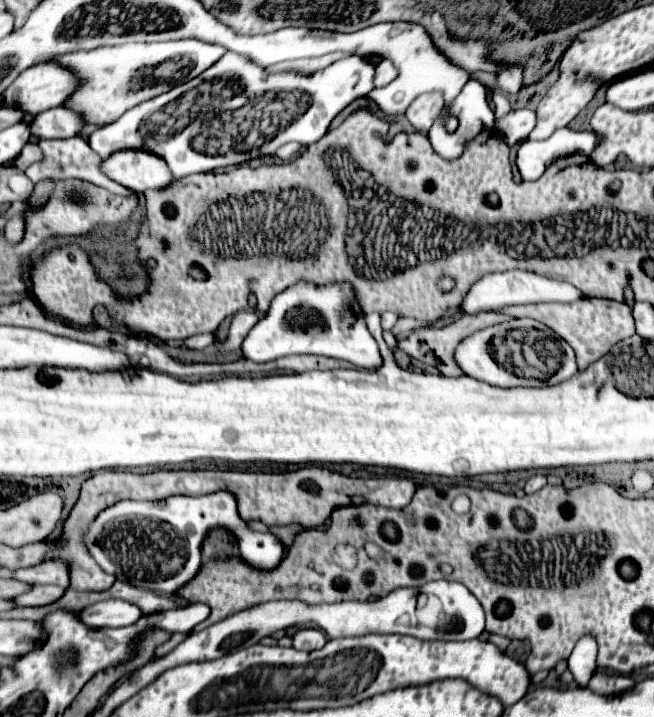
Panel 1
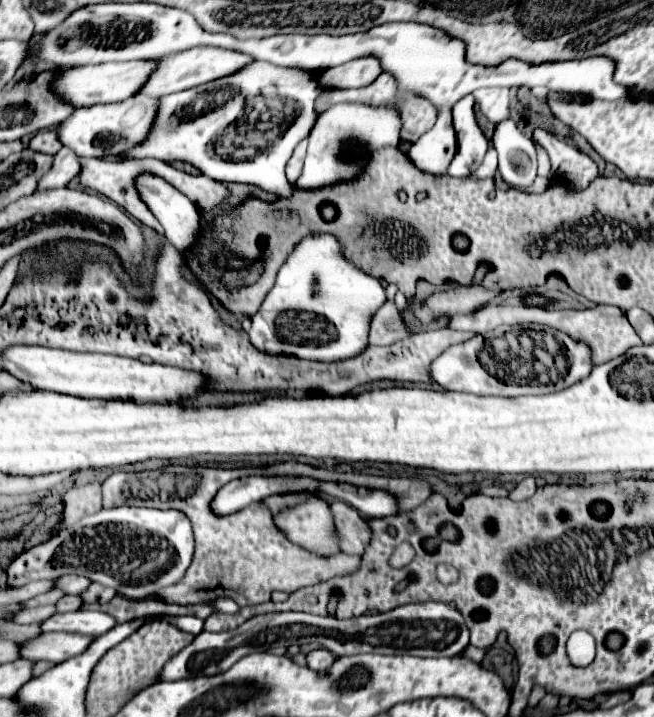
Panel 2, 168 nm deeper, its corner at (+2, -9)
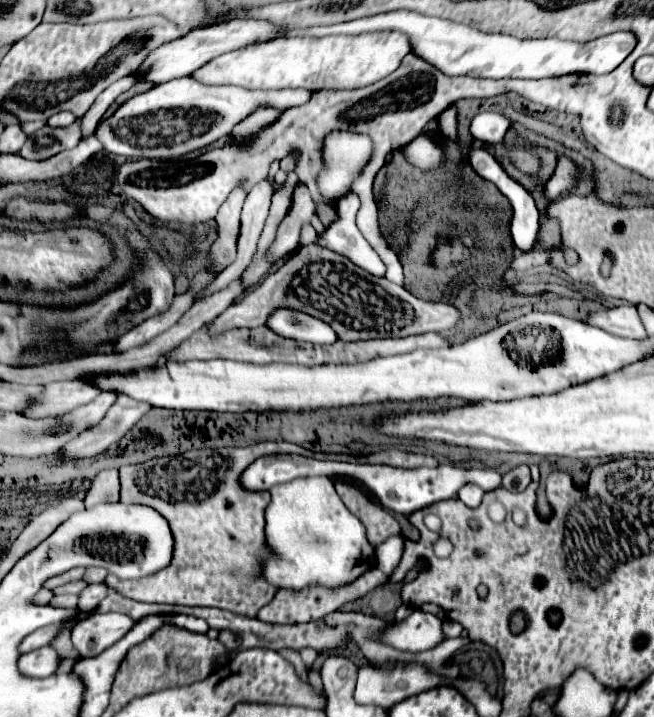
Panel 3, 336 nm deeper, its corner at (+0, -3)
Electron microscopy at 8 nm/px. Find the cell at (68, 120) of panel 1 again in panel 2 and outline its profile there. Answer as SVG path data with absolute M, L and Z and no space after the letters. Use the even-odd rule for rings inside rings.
M137 93L119 103L81 107L61 123L61 141L79 157L121 157L125 147L133 147L133 143L139 143L145 139L145 135L149 135L149 127L153 127L153 115L157 115L157 103L159 97L153 99L145 93Z

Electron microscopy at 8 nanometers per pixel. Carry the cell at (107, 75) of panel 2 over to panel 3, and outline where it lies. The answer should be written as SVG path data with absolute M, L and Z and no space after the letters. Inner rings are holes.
M231 21L231 25L211 25L207 29L197 29L195 33L189 33L185 37L179 37L175 41L163 43L159 49L153 49L139 65L137 83L165 83L175 77L187 77L213 57L219 57L231 49L239 49L243 45L255 43L255 41L269 41L277 33L285 29L275 29L275 25L267 25L267 21Z

